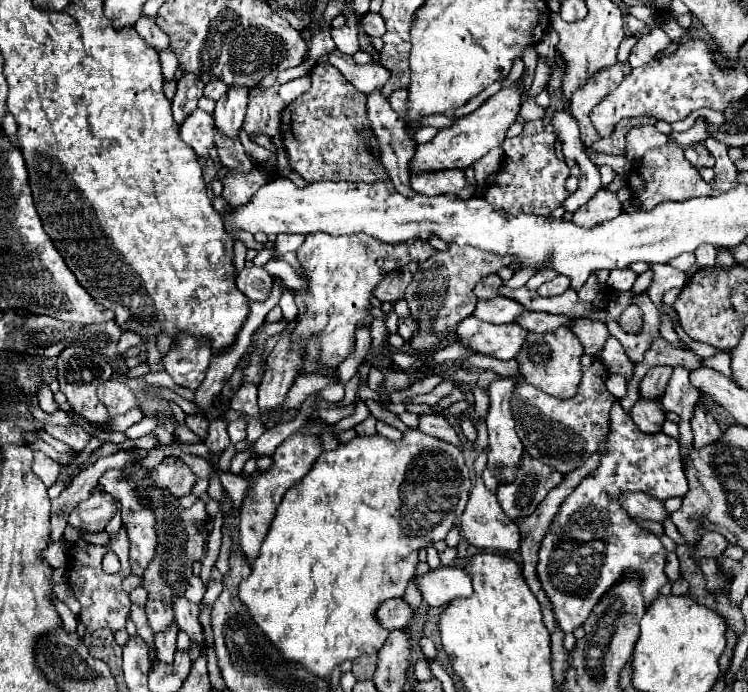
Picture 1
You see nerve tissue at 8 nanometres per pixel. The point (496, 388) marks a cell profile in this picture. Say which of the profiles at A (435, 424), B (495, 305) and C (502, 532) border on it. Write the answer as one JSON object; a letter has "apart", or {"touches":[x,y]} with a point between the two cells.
{"A":"apart","B":"apart","C":{"touches":[487,455]}}

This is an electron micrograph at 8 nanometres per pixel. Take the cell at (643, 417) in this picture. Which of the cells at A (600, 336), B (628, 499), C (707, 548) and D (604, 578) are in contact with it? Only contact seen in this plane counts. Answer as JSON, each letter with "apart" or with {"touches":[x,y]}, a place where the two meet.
{"A":"apart","B":"apart","C":"apart","D":{"touches":[640,429]}}

